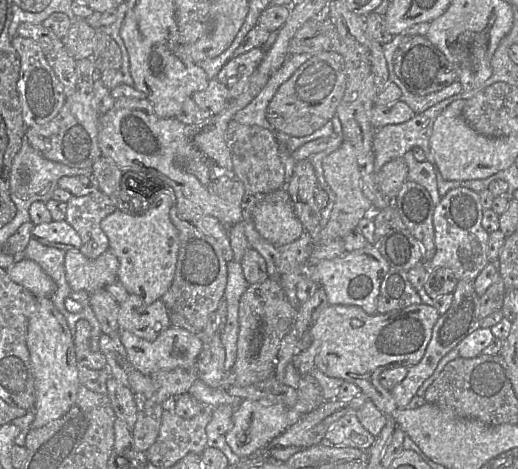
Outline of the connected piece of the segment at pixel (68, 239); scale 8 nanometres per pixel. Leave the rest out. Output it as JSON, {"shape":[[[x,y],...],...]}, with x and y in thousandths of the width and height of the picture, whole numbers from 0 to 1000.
{"shape":[[[125,469],[97,471],[68,480],[62,503],[79,520],[122,535],[153,533],[156,507],[149,493]]]}

